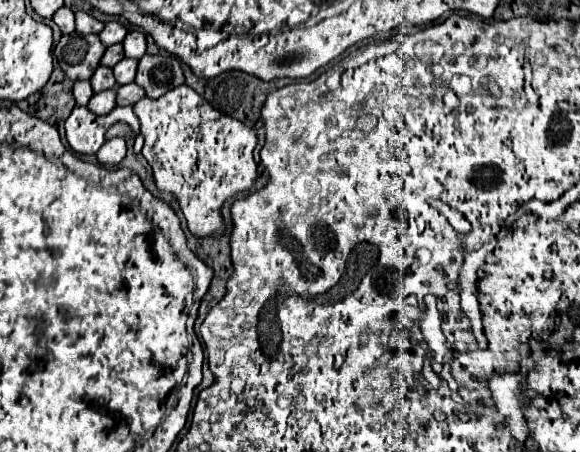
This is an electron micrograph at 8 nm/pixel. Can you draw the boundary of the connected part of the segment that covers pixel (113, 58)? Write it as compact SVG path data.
M114 44L114 46L110 46L108 50L106 50L106 54L102 56L102 66L108 66L108 68L114 68L120 60L124 58L124 48L122 48L122 44Z

